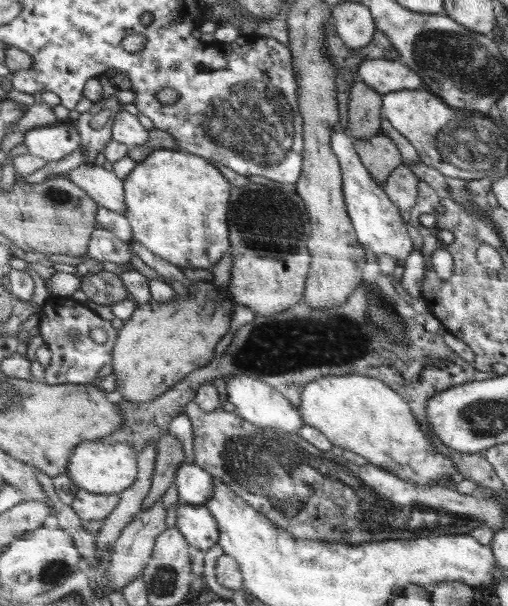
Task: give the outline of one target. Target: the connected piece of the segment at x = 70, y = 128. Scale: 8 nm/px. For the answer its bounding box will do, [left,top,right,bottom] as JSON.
[24,122,81,161]

